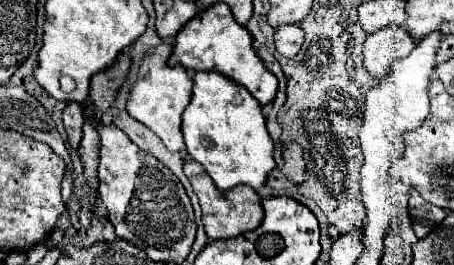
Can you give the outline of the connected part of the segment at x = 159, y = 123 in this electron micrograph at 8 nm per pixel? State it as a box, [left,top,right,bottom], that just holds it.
[126,43,192,151]

